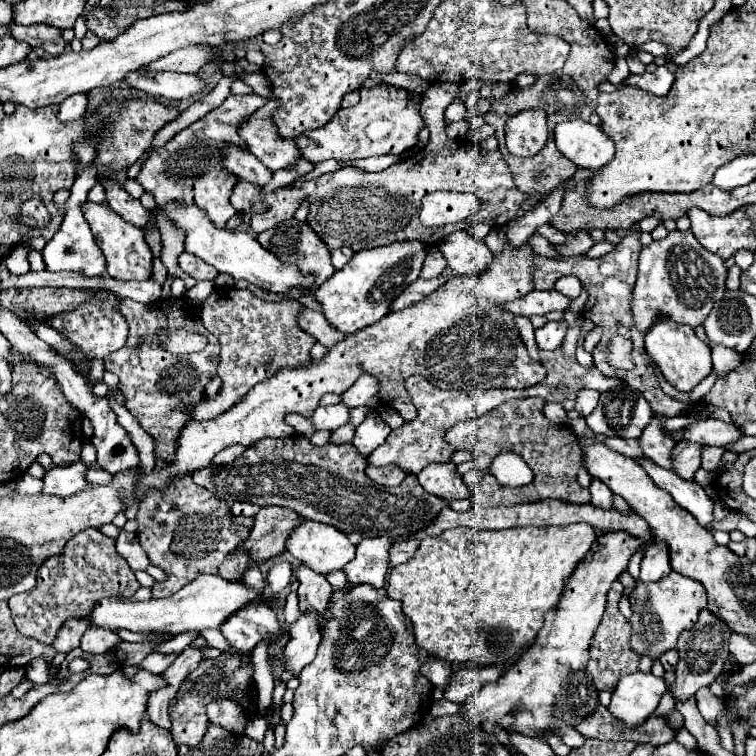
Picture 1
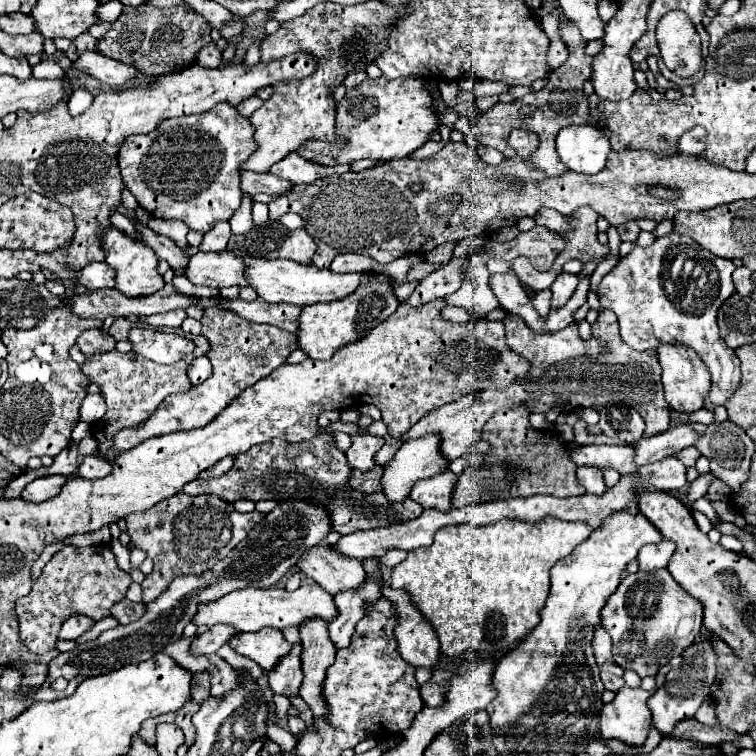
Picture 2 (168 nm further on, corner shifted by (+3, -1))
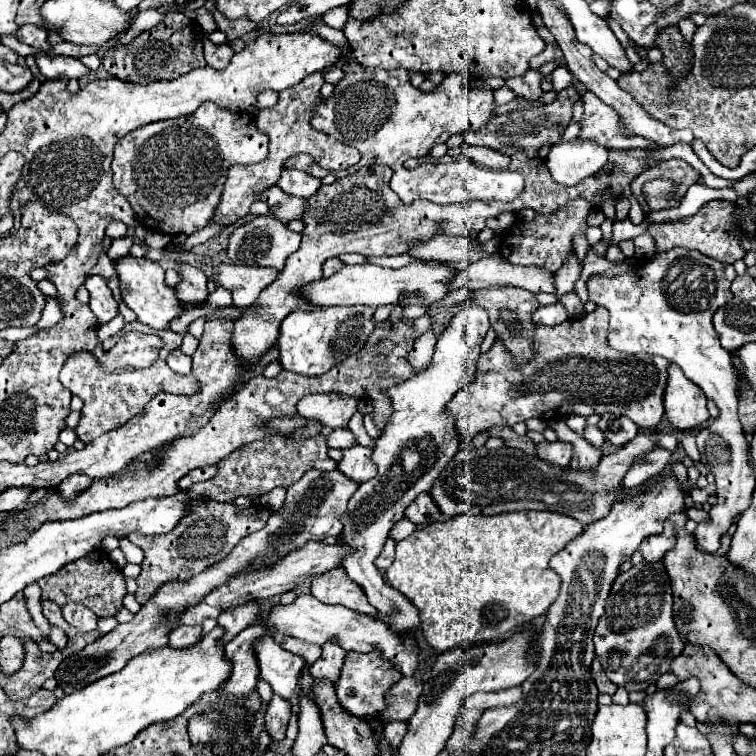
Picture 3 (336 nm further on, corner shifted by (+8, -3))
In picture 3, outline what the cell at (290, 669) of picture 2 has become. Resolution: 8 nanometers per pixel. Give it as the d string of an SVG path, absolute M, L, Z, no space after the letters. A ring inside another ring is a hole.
M273 694L265 710L265 728L273 736L273 740L283 740L287 722L291 718L291 702Z

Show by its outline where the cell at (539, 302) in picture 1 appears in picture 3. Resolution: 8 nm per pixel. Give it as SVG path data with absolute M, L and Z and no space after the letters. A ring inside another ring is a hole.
M571 254L569 260L555 272L555 296L557 296L557 300L561 300L561 296L565 296L573 290L573 284L579 280L579 276L581 276L581 266L577 262L577 256Z

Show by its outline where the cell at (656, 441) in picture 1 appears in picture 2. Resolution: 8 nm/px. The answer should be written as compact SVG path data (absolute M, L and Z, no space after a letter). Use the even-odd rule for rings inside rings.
M602 310L598 320L592 324L590 340L582 340L578 334L578 324L570 324L558 332L534 332L526 326L526 322L516 314L506 314L502 320L506 330L506 344L510 350L520 354L530 362L530 372L502 390L482 390L476 394L468 394L454 404L446 404L420 422L416 422L402 440L418 438L430 432L438 432L442 436L440 450L446 460L454 460L464 456L482 434L484 424L498 412L500 408L510 406L526 406L530 412L546 412L550 408L558 408L560 412L574 408L596 408L600 410L606 404L614 402L630 402L636 406L640 402L640 416L648 426L648 436L660 434L668 430L670 422L670 406L664 400L664 390L660 382L660 364L654 350L630 354L628 346L620 338L618 318L610 310ZM606 342L606 344L604 344ZM626 348L626 350L624 350ZM626 352L626 354L624 354ZM560 376L560 386L558 386ZM624 380L624 392L620 392L620 382Z

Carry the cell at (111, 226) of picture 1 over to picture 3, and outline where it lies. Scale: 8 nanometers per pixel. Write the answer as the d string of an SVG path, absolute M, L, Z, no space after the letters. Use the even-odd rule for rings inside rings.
M123 256L115 260L115 270L119 276L119 288L123 302L137 314L141 324L147 324L155 330L167 328L169 320L181 314L181 302L175 298L175 290L165 284L165 270L149 258Z

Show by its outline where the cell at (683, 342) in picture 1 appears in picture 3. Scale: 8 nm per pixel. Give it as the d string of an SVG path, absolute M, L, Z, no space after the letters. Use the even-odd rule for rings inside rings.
M669 364L667 374L669 378L663 396L667 420L681 430L697 428L709 418L707 398L703 390L697 388L695 382L689 382L677 364Z

